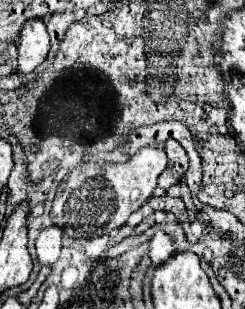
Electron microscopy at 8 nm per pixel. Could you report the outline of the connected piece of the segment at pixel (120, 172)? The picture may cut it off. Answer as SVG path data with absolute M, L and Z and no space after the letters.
M142 148L126 162L118 164L100 164L100 170L104 170L104 182L112 186L112 214L108 214L108 222L104 222L104 234L108 234L114 228L120 228L126 224L128 216L138 210L156 188L156 180L166 168L166 152L162 148Z

